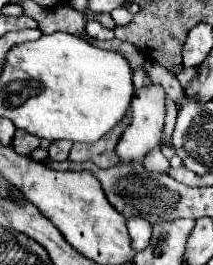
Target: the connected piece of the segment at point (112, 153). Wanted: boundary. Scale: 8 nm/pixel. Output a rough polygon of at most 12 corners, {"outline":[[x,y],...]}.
{"outline":[[132,113],[96,143],[74,143],[70,161],[92,161],[108,169],[120,165],[116,143]]}

